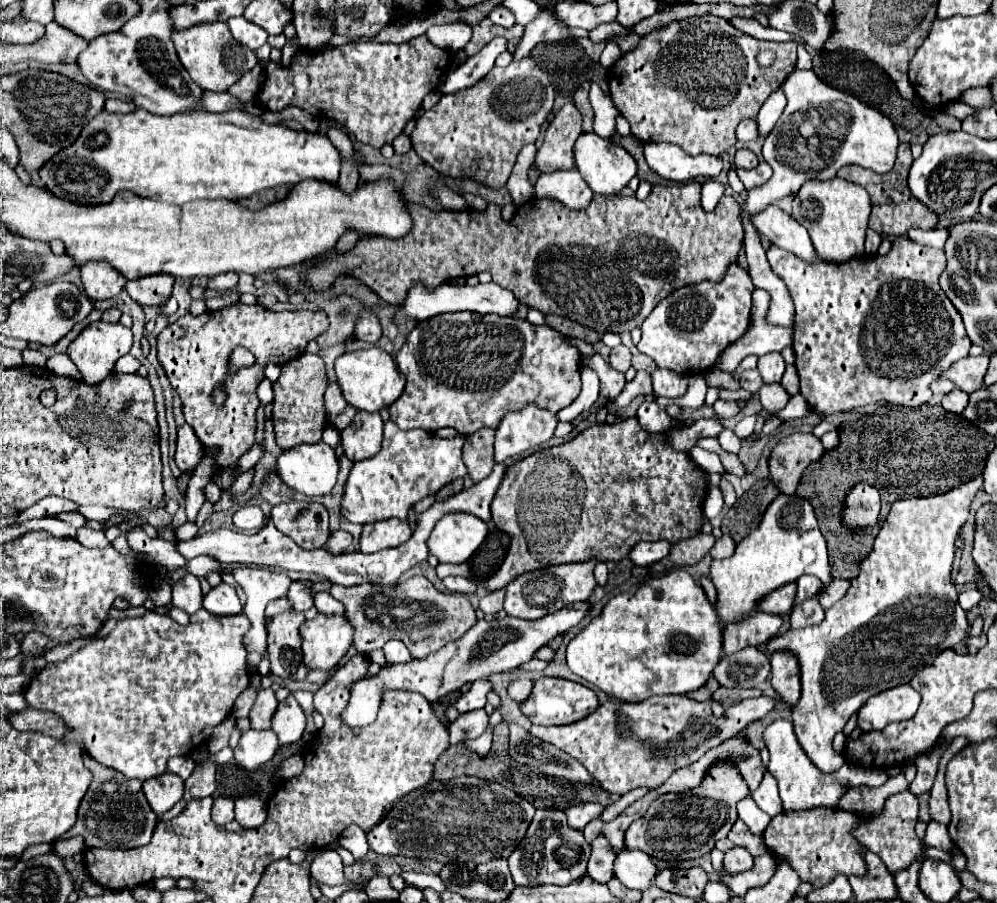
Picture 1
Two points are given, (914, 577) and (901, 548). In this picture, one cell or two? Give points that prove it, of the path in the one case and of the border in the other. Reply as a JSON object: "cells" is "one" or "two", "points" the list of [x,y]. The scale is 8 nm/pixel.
{"cells":"one","points":[[916,574]]}

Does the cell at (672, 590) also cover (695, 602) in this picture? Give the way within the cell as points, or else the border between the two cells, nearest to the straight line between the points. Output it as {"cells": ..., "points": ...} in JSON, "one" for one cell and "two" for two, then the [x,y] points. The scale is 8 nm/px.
{"cells":"one","points":[[691,598]]}

